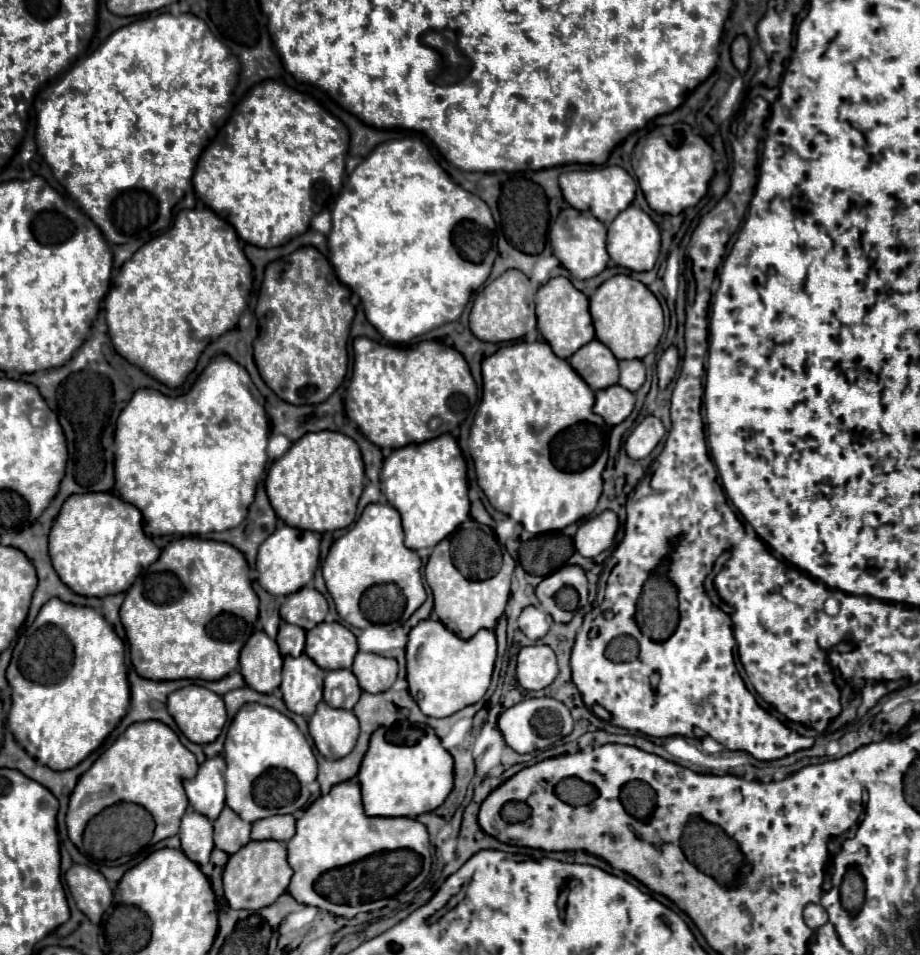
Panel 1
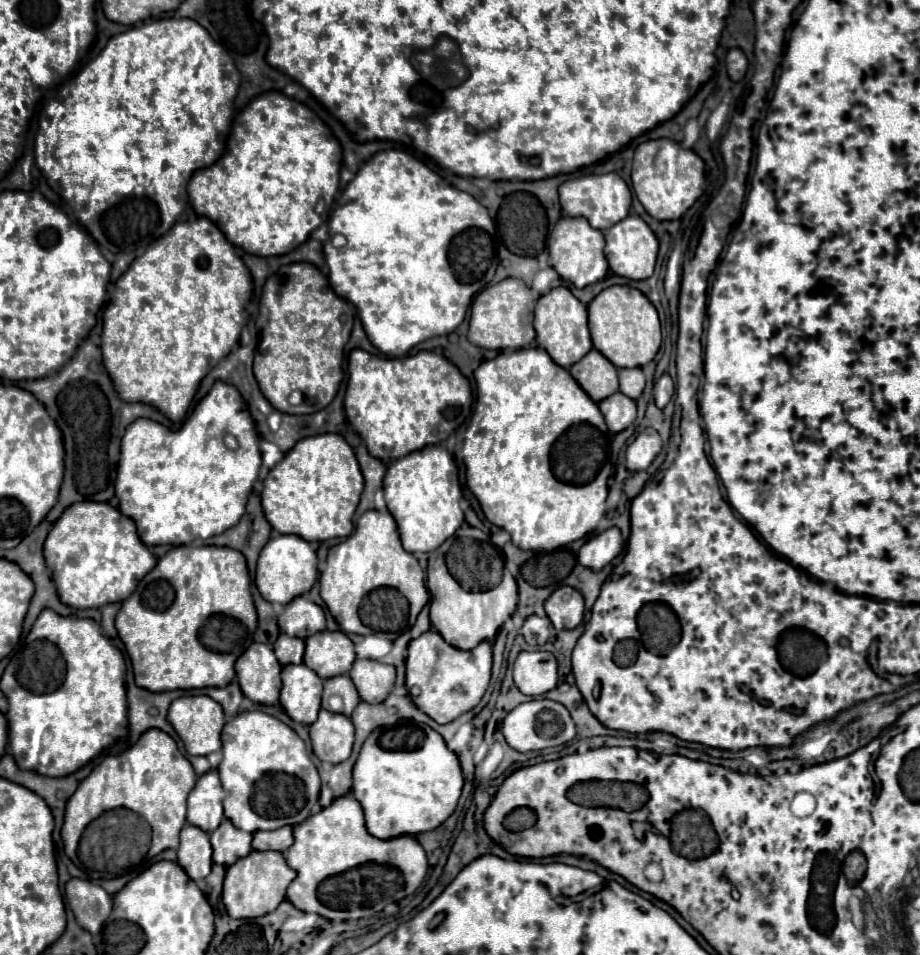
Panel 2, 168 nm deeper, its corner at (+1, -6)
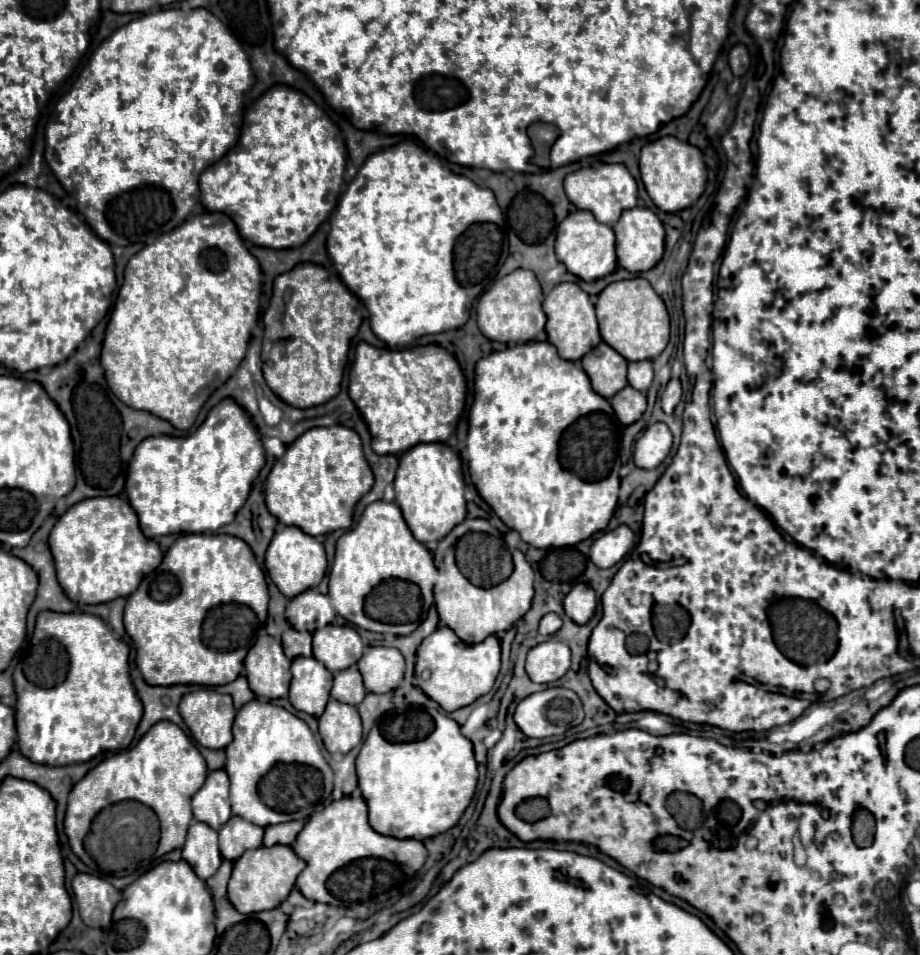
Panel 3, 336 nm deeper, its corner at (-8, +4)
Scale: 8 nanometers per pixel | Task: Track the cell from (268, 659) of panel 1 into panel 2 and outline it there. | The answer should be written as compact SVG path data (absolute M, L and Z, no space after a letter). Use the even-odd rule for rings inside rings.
M250 644L236 660L236 674L244 696L258 704L274 704L280 696L282 664L270 644Z

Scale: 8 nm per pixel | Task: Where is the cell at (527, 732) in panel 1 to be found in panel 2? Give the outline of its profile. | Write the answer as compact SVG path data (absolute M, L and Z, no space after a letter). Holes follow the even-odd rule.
M542 698L520 704L512 712L508 712L508 716L502 720L502 734L510 748L518 752L528 752L528 750L544 750L550 746L566 744L576 736L576 730L570 712L562 704Z

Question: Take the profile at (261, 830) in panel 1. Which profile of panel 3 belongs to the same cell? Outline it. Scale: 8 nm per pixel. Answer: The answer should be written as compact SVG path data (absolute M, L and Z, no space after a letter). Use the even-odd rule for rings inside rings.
M285 822L285 826L267 826L264 832L263 846L271 847L275 844L291 846L301 832L301 822Z

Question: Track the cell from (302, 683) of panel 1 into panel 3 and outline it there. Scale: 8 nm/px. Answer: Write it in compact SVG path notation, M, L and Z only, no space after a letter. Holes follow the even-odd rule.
M295 658L291 664L291 690L289 702L295 710L307 712L311 716L321 716L329 700L331 690L331 672L321 666L315 658Z

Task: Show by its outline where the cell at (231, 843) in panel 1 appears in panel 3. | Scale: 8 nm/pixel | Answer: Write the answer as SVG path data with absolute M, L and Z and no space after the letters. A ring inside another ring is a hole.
M233 816L219 830L219 850L225 860L237 860L245 850L259 848L263 842L263 832L259 826Z

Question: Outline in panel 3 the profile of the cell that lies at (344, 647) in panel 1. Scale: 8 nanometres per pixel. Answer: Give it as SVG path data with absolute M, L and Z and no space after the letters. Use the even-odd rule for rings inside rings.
M325 626L313 632L313 656L329 672L353 666L363 654L363 642L351 626Z

